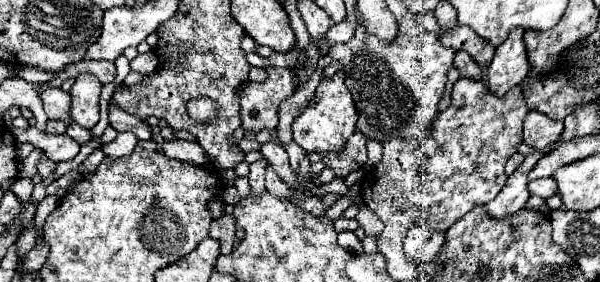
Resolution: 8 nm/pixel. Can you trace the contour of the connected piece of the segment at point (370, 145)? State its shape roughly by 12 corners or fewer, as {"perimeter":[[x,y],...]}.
{"perimeter":[[367,140],[369,164],[381,160],[381,142]]}

